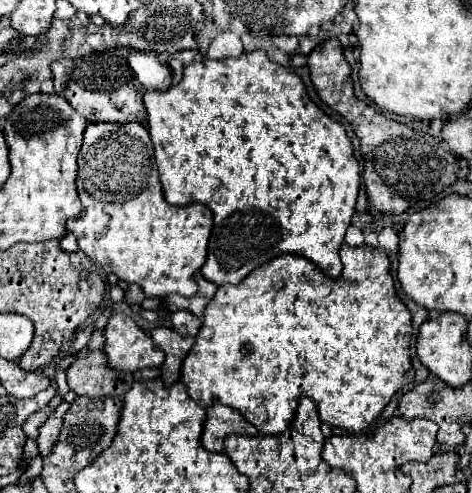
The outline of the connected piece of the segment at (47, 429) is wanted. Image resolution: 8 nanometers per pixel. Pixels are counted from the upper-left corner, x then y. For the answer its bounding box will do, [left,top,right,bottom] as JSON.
[36,401,70,457]

